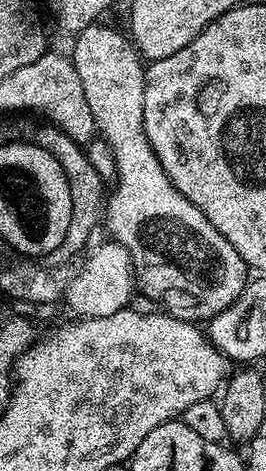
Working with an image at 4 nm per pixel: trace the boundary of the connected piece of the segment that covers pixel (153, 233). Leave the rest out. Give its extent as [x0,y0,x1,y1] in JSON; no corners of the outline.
[70,24,250,322]

